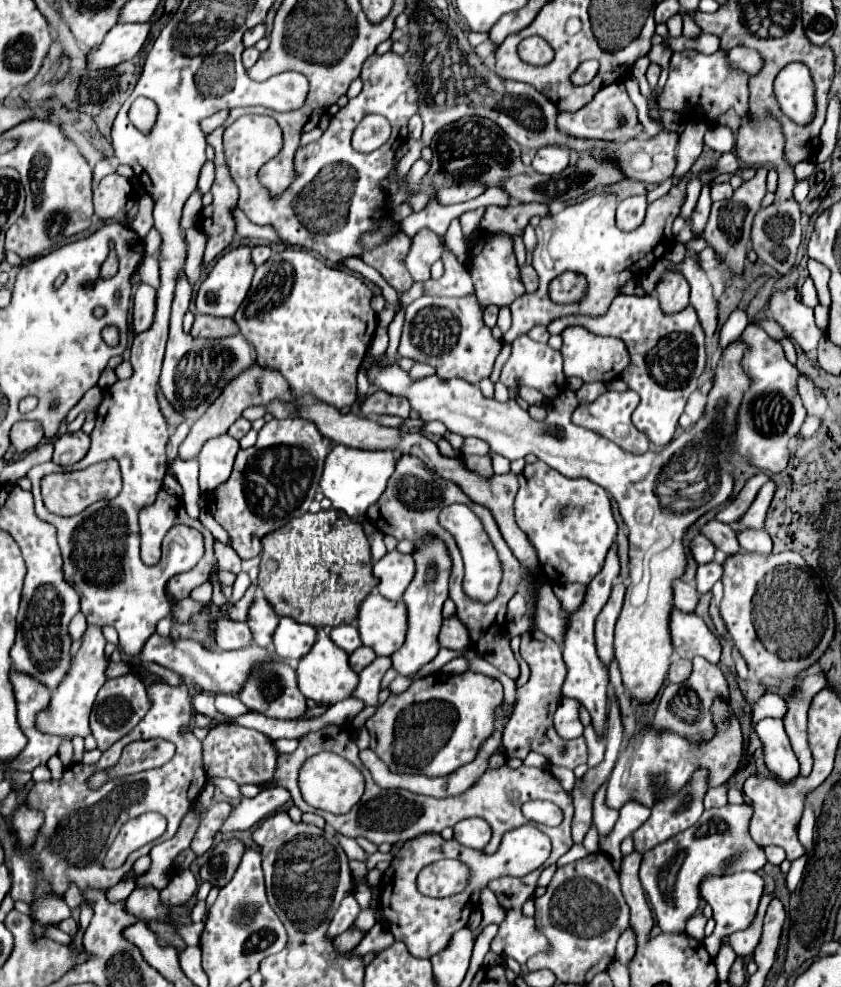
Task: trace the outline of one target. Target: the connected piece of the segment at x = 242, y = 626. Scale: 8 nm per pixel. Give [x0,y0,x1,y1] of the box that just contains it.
[216,620,252,650]

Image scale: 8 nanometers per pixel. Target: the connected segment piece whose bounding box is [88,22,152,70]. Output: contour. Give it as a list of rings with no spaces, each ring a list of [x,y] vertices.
[[[132,22],[132,24],[116,24],[112,32],[104,38],[100,48],[94,48],[88,54],[88,68],[102,70],[114,68],[126,60],[132,60],[144,46],[150,34],[150,22]]]

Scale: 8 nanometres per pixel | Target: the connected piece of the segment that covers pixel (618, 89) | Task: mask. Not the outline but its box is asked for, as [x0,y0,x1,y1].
[558,82,644,142]

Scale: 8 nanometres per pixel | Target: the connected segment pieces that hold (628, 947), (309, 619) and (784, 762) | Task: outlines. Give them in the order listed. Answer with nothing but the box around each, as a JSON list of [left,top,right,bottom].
[[616,930,636,964],[258,510,378,628],[754,718,798,782]]

